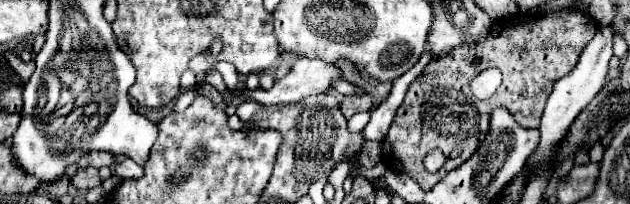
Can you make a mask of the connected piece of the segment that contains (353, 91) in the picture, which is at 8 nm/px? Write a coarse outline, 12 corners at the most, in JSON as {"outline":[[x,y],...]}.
{"outline":[[346,79],[336,83],[340,95],[364,95],[364,89],[348,83]]}

